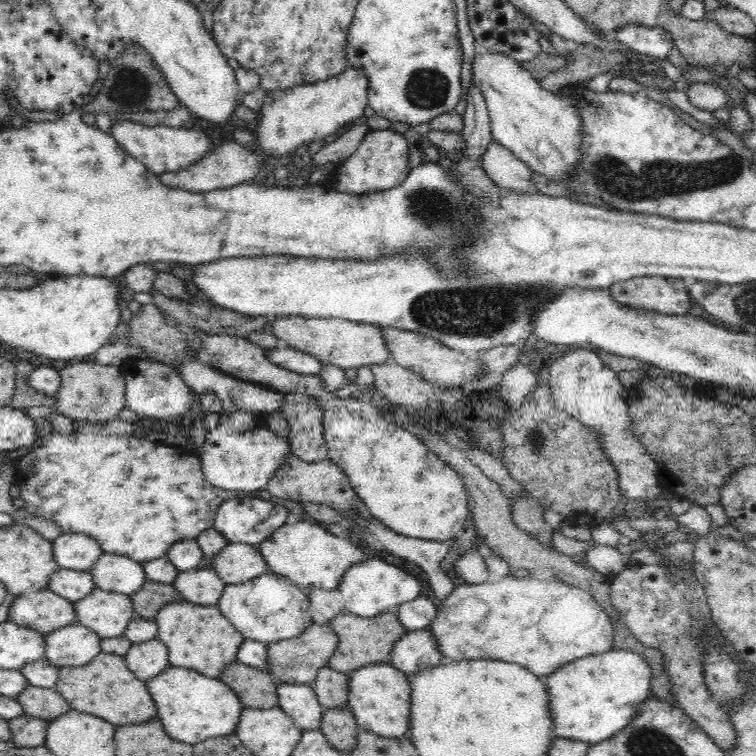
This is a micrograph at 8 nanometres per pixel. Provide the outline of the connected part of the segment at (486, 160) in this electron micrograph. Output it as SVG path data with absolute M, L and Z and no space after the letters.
M492 141L483 154L481 163L484 172L498 186L515 192L538 194L538 189L532 181L531 168L501 144Z

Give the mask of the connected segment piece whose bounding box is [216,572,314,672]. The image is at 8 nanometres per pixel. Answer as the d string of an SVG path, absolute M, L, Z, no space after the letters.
M266 572L238 584L226 585L222 594L216 606L245 637L238 649L237 660L264 672L269 663L267 643L300 636L314 622L307 609L307 592L276 573Z

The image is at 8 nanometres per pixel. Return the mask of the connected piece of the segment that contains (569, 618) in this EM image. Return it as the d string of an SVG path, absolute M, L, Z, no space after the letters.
M545 574L522 578L508 575L496 582L463 584L453 588L437 607L436 617L428 628L447 660L492 659L519 664L536 676L547 676L563 664L611 650L614 627L599 602L587 590L562 581L552 581Z

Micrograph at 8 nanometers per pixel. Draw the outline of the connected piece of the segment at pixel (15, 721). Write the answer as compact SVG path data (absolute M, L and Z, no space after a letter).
M22 714L7 721L16 747L32 748L45 744L49 721L27 714Z

